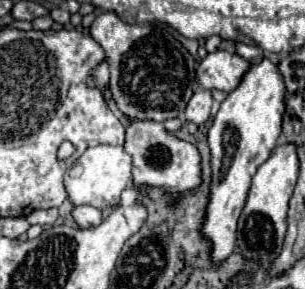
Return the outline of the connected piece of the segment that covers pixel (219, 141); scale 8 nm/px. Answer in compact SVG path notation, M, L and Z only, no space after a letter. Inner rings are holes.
M262 58L262 62L250 64L240 84L220 104L220 110L208 130L208 144L212 152L212 186L202 234L214 244L212 260L216 264L220 264L232 254L236 240L236 224L246 204L250 180L256 174L258 166L264 164L272 150L278 146L282 132L282 116L286 110L284 92L286 86L278 64L270 58Z

